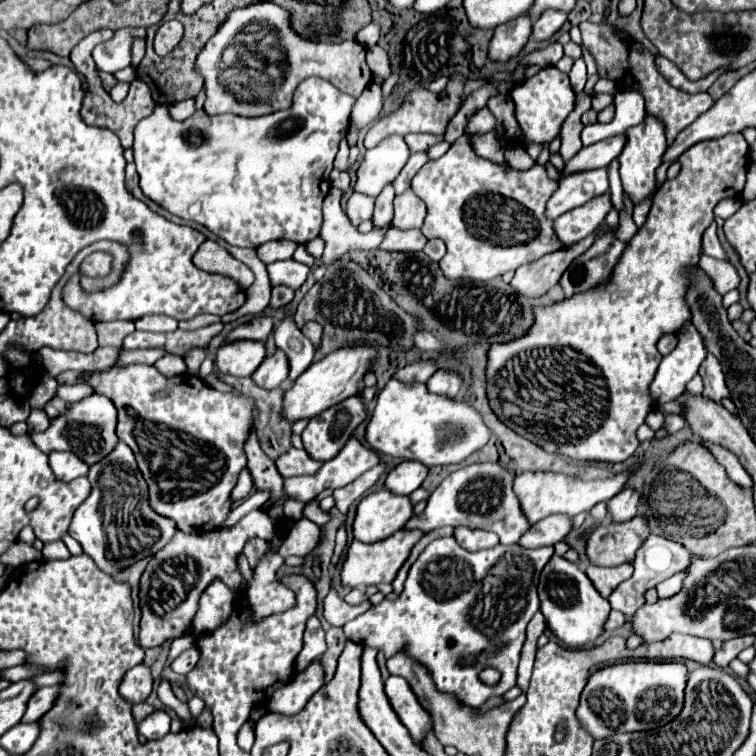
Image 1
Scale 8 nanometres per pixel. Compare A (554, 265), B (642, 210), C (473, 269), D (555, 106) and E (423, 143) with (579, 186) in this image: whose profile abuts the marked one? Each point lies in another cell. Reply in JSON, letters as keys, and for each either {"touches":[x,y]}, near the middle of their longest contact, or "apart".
{"A":"apart","B":"apart","C":{"touches":[546,204]},"D":"apart","E":"apart"}

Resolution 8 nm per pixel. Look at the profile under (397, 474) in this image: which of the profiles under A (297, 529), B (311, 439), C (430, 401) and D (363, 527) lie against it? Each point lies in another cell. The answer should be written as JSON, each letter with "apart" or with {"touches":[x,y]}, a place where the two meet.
{"A":"apart","B":"apart","C":{"touches":[416,461]},"D":{"touches":[394,493]}}

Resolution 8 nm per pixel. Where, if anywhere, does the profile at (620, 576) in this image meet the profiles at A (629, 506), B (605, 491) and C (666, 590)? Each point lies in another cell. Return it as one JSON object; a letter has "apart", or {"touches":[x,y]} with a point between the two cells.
{"A":"apart","B":"apart","C":"apart"}

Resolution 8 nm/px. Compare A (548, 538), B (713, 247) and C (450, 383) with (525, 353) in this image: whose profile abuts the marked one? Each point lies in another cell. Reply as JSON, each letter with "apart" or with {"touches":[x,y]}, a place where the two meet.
{"A":"apart","B":{"touches":[702,236]},"C":"apart"}

